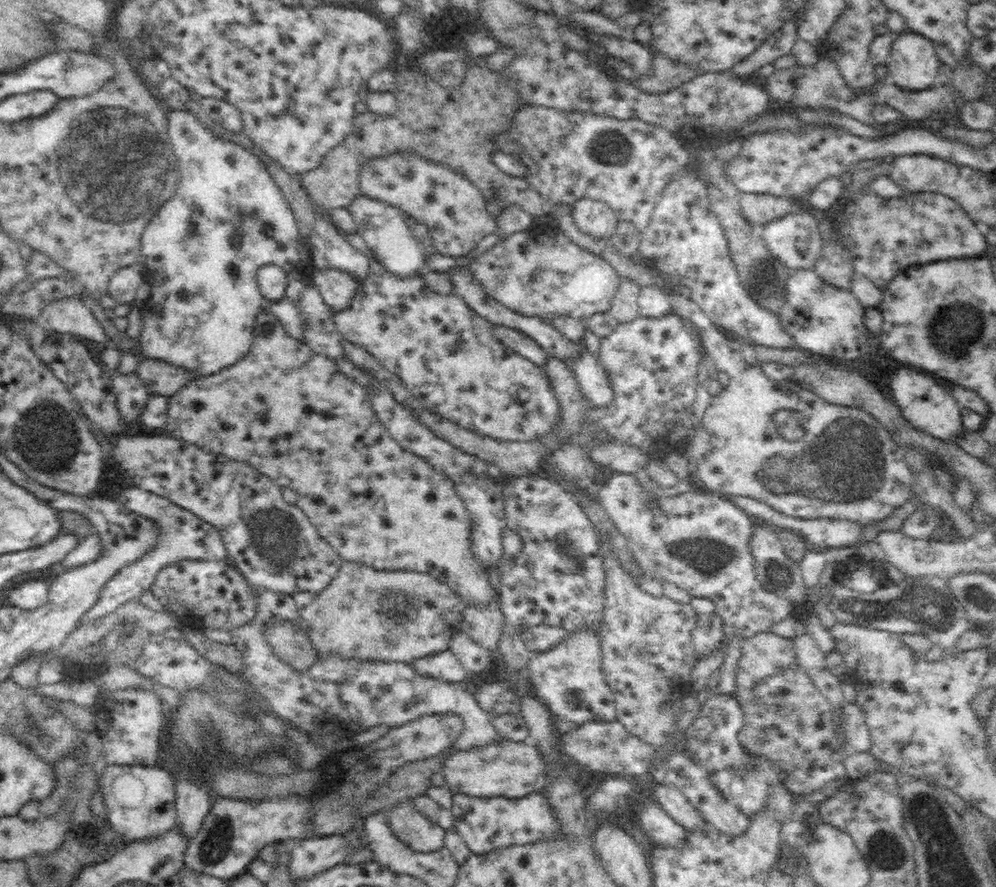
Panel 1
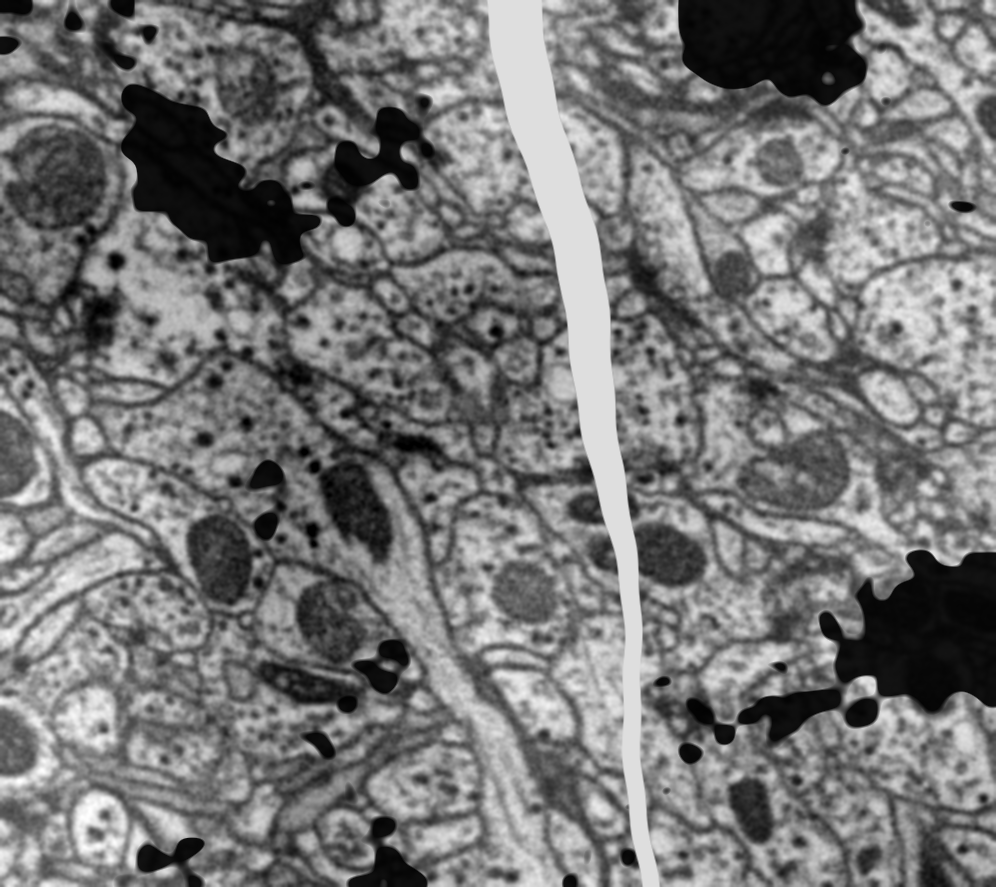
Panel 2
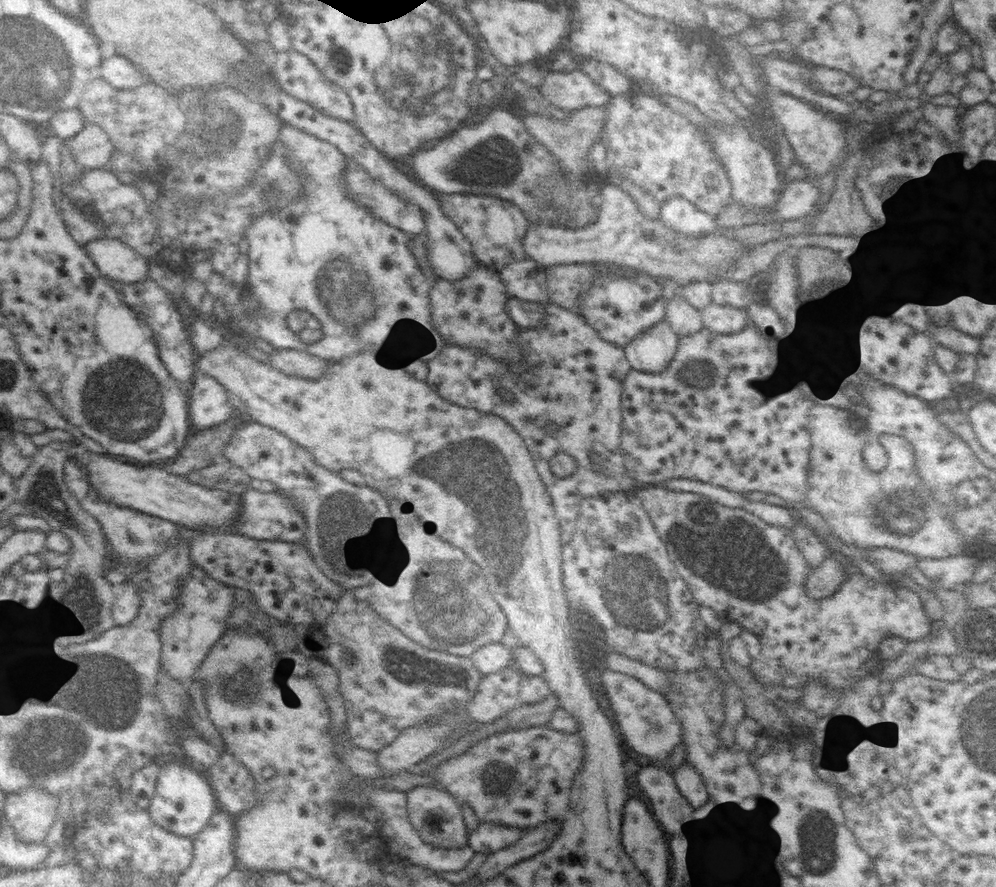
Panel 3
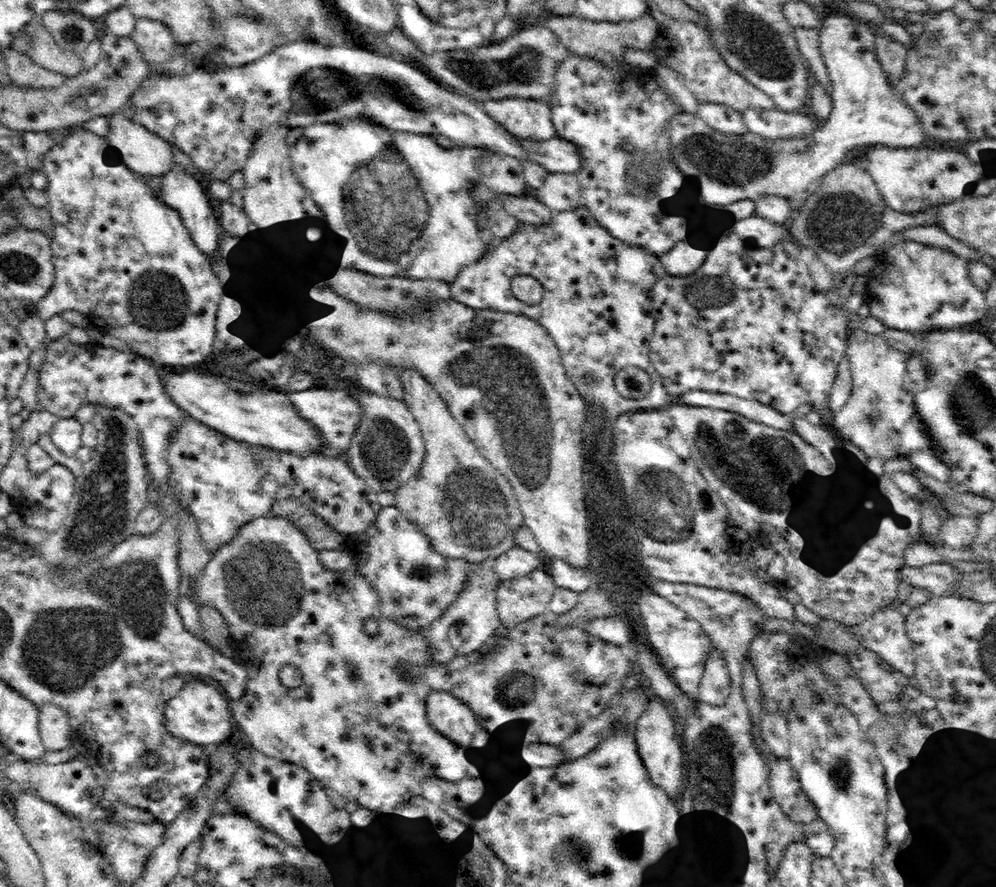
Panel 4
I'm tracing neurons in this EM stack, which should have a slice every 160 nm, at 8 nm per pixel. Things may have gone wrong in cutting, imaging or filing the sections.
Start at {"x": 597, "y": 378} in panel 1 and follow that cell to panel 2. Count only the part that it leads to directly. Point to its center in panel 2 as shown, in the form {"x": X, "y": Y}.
{"x": 519, "y": 360}

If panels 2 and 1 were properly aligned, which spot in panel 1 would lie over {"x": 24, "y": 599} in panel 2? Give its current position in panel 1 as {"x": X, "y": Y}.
{"x": 75, "y": 583}

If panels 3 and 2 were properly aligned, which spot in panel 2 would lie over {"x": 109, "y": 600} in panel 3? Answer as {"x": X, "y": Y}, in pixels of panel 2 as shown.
{"x": 7, "y": 651}

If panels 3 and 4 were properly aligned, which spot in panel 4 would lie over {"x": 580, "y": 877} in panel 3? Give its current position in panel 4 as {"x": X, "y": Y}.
{"x": 600, "y": 788}

